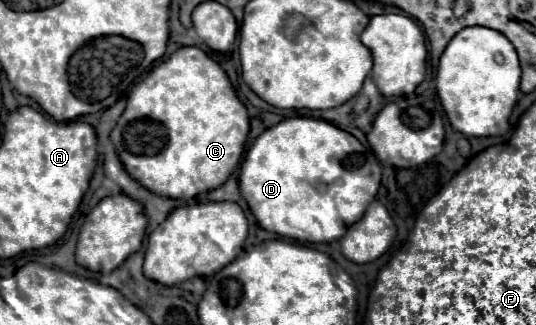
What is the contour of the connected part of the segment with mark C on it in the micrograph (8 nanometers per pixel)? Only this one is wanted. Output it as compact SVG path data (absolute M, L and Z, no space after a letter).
M164 60L136 84L128 106L118 118L110 138L126 172L146 190L166 198L194 198L222 186L240 165L248 138L250 120L246 106L238 100L226 72L214 60Z

